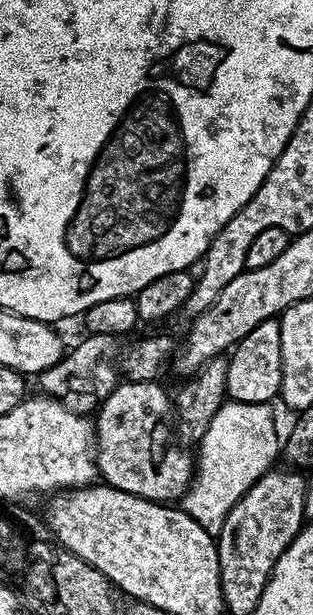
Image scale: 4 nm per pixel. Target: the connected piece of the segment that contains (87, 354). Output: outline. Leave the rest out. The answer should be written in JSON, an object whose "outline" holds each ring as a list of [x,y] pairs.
{"outline":[[[105,333],[85,336],[85,341],[77,349],[69,348],[64,358],[54,367],[44,369],[38,375],[38,381],[45,394],[53,399],[69,399],[70,408],[81,415],[92,415],[99,410],[118,384],[118,343],[116,337]]]}

